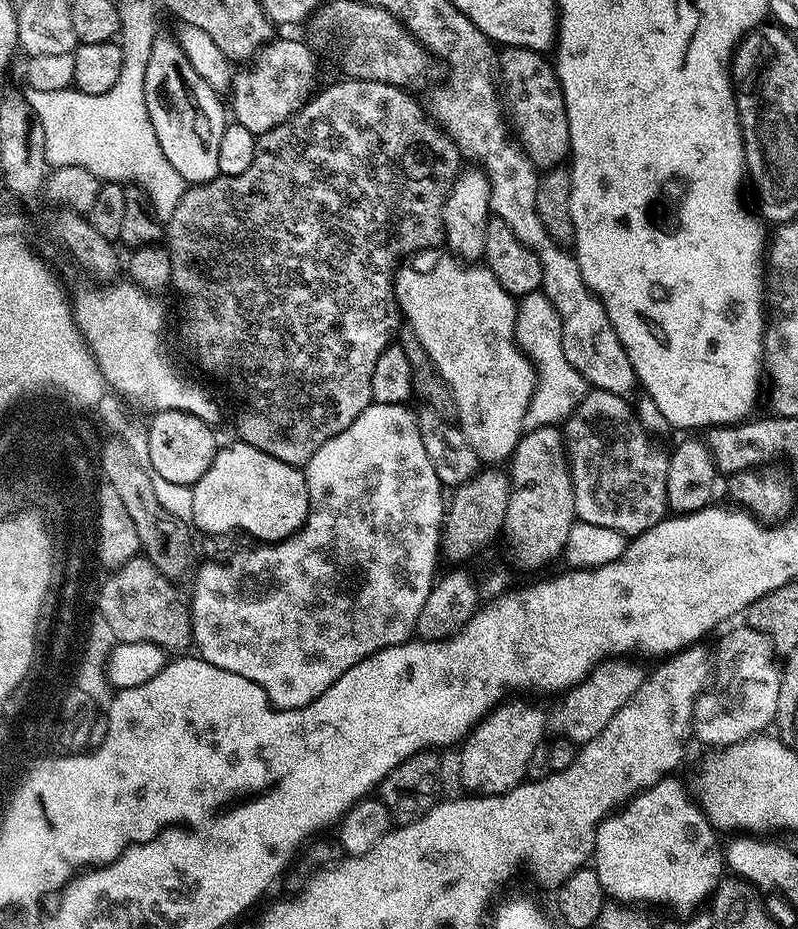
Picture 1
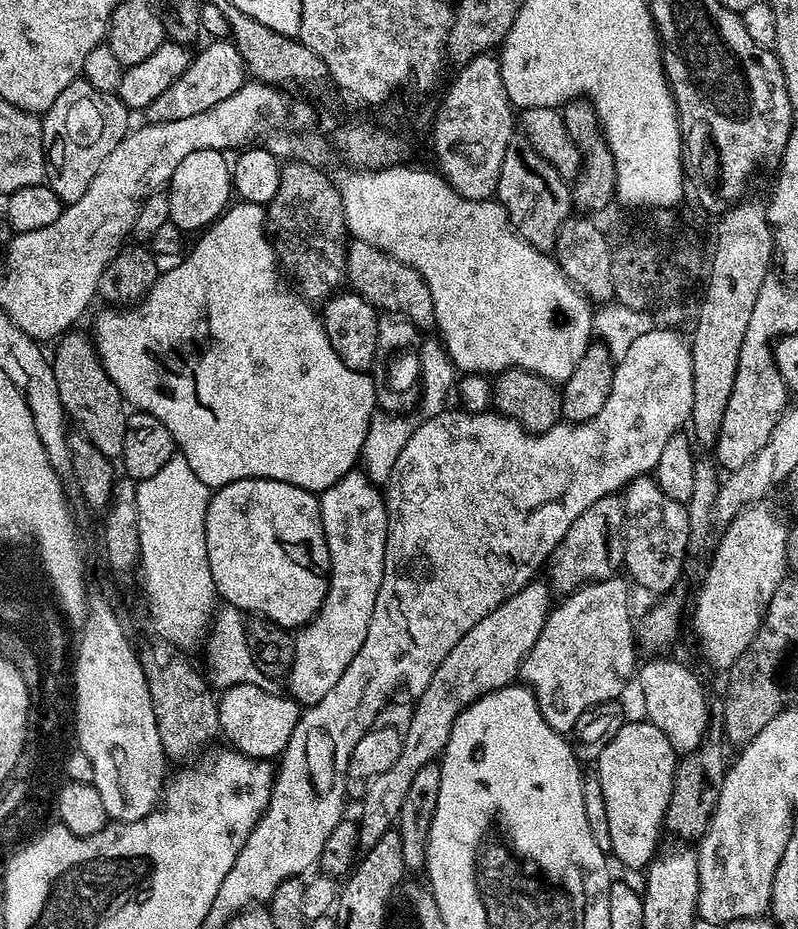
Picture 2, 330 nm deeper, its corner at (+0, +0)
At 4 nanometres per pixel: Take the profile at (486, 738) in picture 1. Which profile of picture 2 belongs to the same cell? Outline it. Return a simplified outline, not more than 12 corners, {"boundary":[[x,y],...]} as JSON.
{"boundary":[[629,581],[567,593],[519,679],[571,733],[638,672]]}

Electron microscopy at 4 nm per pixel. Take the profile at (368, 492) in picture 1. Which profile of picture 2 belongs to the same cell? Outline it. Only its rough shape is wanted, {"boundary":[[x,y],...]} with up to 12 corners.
{"boundary":[[383,491],[319,493],[328,593],[295,633],[287,695],[317,704],[362,650],[386,556]]}

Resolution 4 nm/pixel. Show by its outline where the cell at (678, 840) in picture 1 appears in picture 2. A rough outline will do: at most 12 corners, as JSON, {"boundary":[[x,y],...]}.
{"boundary":[[629,719],[594,761],[611,855],[644,870],[678,754]]}

